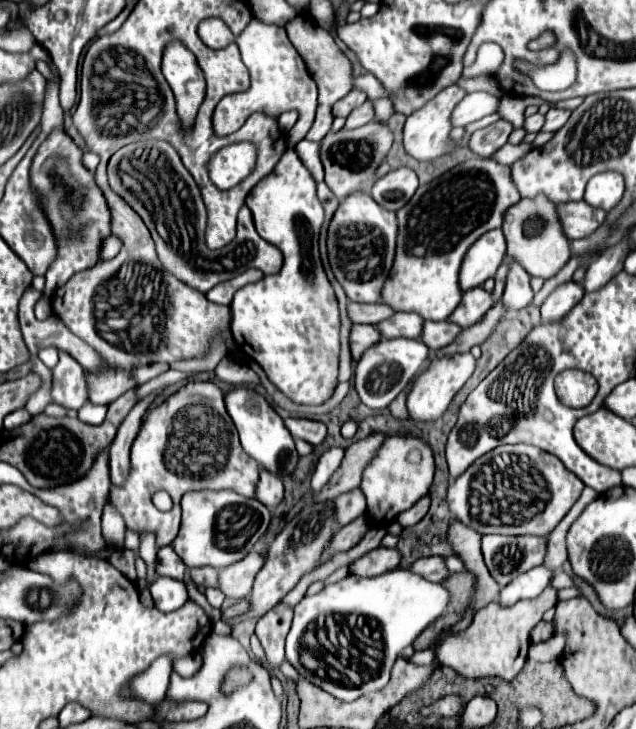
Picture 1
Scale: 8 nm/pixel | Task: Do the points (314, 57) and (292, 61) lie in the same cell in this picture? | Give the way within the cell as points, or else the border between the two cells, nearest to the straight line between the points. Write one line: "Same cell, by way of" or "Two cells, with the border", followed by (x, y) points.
Two cells, with the border (285, 27), (290, 42), (298, 51), (298, 54), (302, 55), (306, 68), (318, 85), (319, 96), (315, 120), (310, 130), (308, 130), (305, 140)

